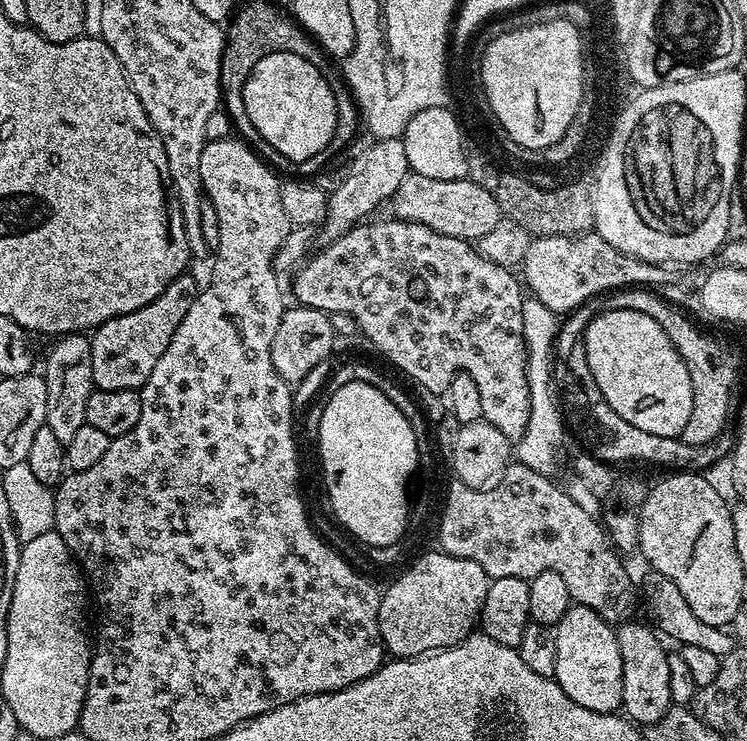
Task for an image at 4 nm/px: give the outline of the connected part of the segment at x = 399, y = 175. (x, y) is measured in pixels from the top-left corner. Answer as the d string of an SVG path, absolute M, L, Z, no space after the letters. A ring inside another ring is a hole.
M373 139L371 143L372 145L357 158L356 165L345 174L344 181L336 189L331 189L328 198L328 214L318 228L318 240L319 243L321 240L321 245L333 244L357 224L367 221L373 215L371 212L379 204L387 205L391 201L398 186L402 186L402 182L410 174L403 139Z

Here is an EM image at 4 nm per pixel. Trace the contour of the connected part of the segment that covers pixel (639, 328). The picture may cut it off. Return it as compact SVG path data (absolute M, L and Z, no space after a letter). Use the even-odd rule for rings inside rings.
M634 310L603 311L593 317L583 329L582 343L586 350L586 362L590 366L591 383L596 384L599 399L604 400L614 414L618 414L630 426L646 430L646 434L658 434L665 438L679 437L680 431L690 419L690 406L694 406L694 390L690 386L690 370L670 342L663 324L654 322L644 312Z

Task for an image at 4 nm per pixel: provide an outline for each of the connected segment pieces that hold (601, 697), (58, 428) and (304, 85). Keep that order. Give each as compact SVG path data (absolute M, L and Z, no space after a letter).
M573 606L569 608L559 624L555 625L556 637L556 674L555 681L560 689L578 706L586 706L586 710L615 713L622 705L622 656L618 654L618 644L613 625L598 615L594 610Z
M64 334L48 352L42 375L46 382L46 423L64 445L74 438L78 426L85 424L86 398L94 391L90 366L91 339L84 334Z
M272 52L246 78L246 114L262 134L265 145L290 162L313 157L332 143L336 129L336 99L323 71L305 56L293 52Z

